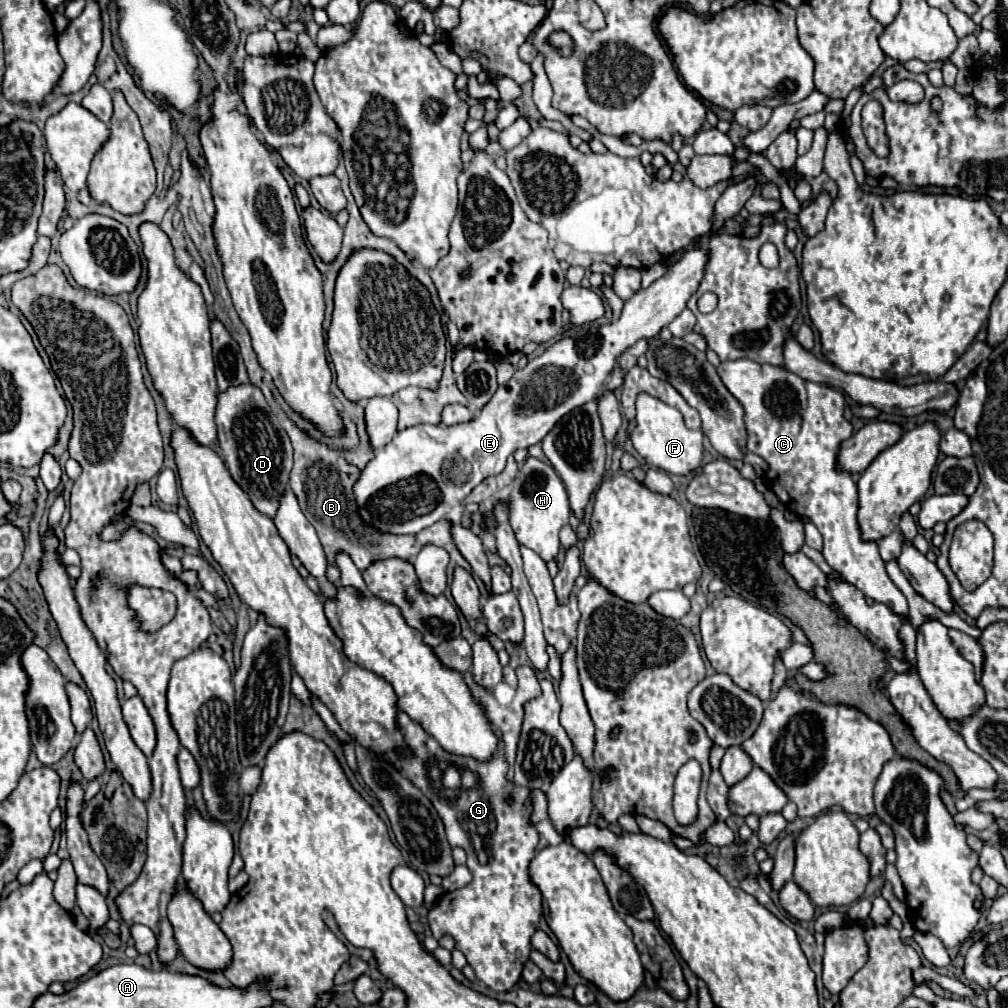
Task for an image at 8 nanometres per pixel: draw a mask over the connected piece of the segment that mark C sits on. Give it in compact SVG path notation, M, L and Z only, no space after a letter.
M751 359L725 361L717 367L717 373L729 393L743 405L745 409L745 429L747 429L747 449L755 455L763 457L769 465L765 473L767 487L779 497L787 511L797 515L799 519L811 521L819 533L823 535L823 557L825 561L849 583L853 583L863 595L873 597L877 603L885 603L895 613L907 615L907 599L899 591L899 587L889 579L885 565L879 557L877 543L861 541L857 527L857 485L849 473L837 469L839 445L853 435L853 425L843 417L845 397L841 391L823 385L811 383L793 375L791 371L777 369L773 365L759 365Z

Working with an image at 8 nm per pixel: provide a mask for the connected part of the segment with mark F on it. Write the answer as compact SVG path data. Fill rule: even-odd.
M647 393L637 395L637 417L635 417L635 429L631 431L629 439L637 453L645 459L647 465L659 467L667 473L675 475L689 475L701 465L703 459L703 433L687 429L683 423L683 415L669 407L667 403L659 401L657 397L651 397Z

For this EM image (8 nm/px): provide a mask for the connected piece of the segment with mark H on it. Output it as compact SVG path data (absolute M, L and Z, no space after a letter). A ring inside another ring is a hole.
M527 457L519 475L511 483L509 495L509 523L515 531L515 537L521 545L533 549L545 563L555 559L561 547L559 531L569 521L569 499L567 491L553 471L553 467L545 461Z

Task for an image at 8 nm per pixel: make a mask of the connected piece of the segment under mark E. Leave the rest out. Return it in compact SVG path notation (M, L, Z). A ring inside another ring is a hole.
M687 249L661 279L647 289L639 289L625 301L617 321L599 327L583 327L575 335L563 337L547 347L539 357L531 359L525 369L517 369L505 385L499 385L479 417L453 427L415 425L399 431L389 445L375 453L353 485L363 525L379 529L381 533L413 535L441 521L453 507L461 505L471 489L485 477L501 473L511 453L539 443L563 415L595 399L621 353L639 339L655 337L685 309L703 279L707 255L707 249ZM537 375L541 379L539 395L535 395Z

